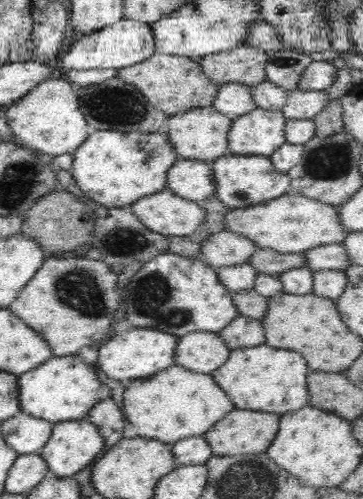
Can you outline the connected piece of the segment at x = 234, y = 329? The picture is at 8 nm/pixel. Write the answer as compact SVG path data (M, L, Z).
M237 316L229 326L220 331L220 336L233 350L267 344L266 329L259 319Z

